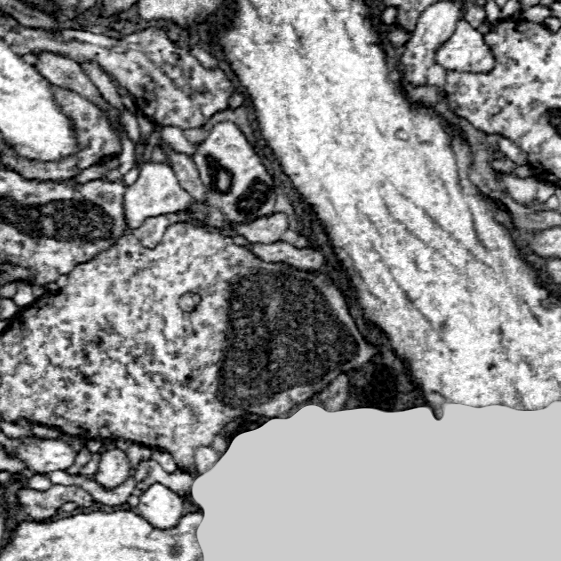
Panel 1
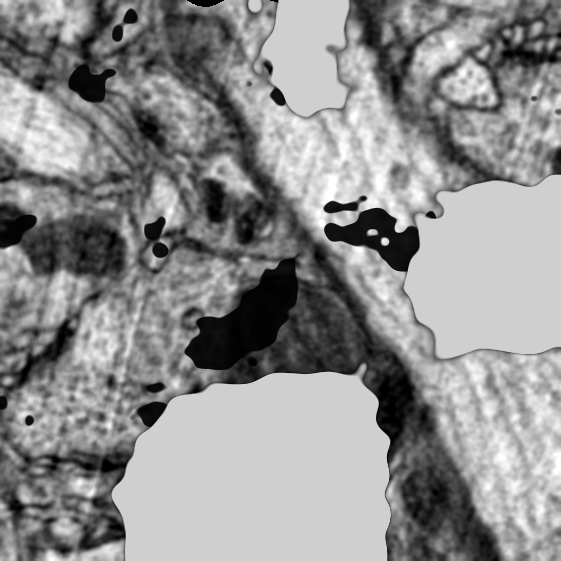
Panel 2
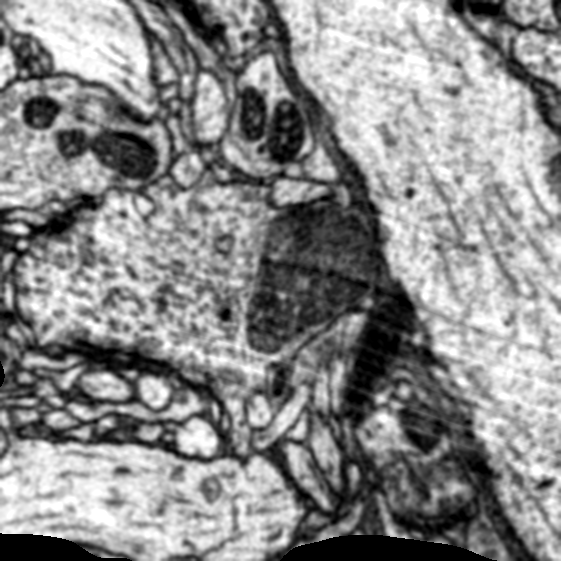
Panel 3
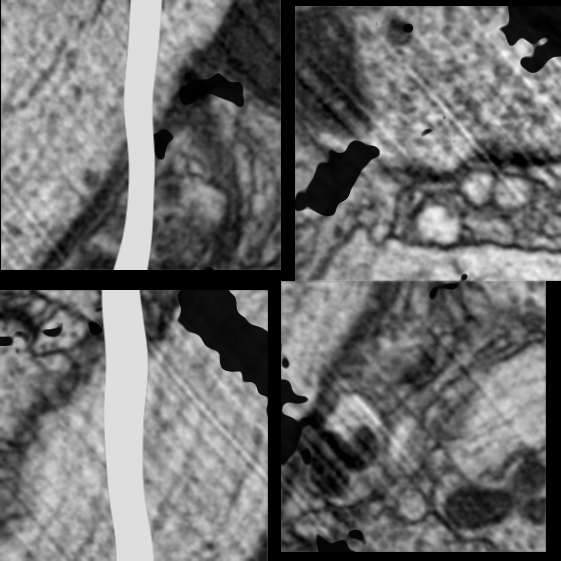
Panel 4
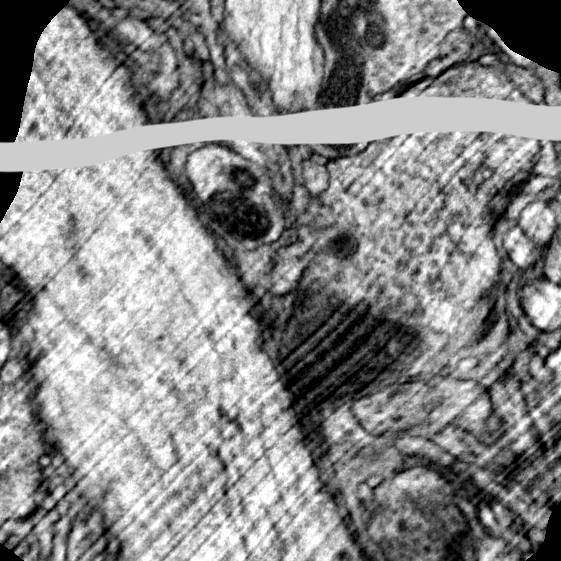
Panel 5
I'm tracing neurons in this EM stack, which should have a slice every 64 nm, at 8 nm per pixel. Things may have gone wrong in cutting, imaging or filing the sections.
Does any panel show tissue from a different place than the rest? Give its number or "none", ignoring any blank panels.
none

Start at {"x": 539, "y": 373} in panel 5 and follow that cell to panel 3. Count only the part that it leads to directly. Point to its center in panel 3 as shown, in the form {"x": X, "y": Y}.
{"x": 126, "y": 288}

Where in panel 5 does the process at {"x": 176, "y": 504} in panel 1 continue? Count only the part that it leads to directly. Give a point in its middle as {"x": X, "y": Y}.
{"x": 546, "y": 303}

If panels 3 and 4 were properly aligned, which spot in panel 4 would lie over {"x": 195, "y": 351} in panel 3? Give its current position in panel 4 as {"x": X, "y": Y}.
{"x": 441, "y": 146}

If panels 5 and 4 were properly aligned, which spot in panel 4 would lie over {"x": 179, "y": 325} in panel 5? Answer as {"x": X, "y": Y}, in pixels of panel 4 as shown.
{"x": 216, "y": 492}

